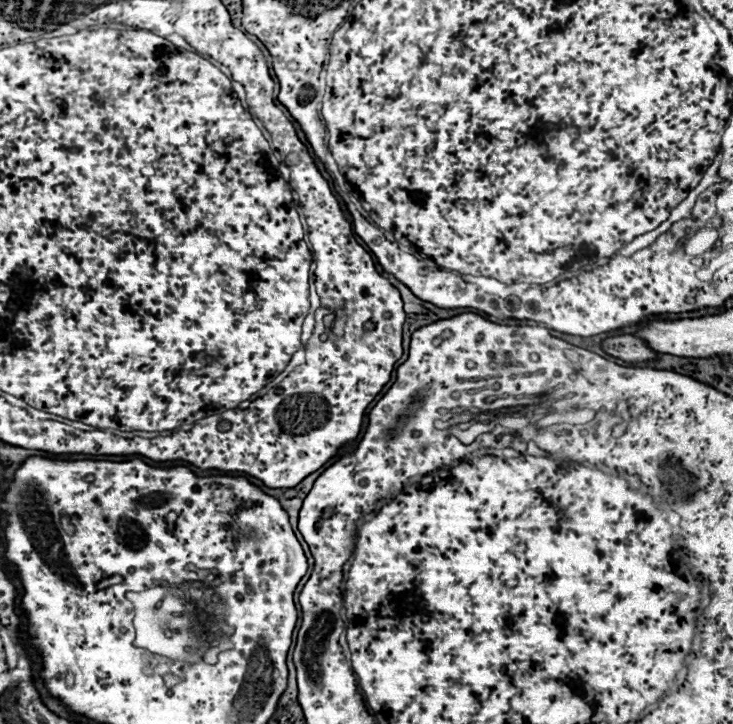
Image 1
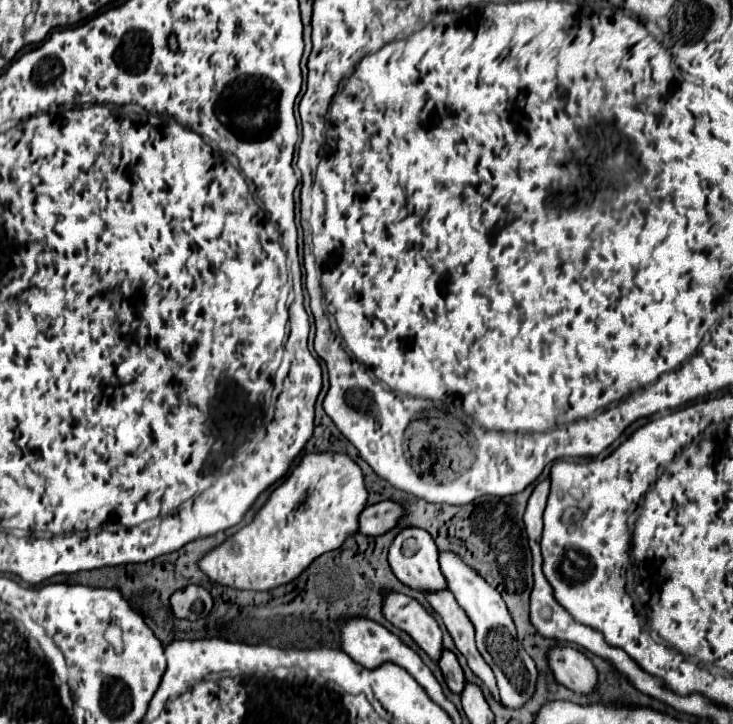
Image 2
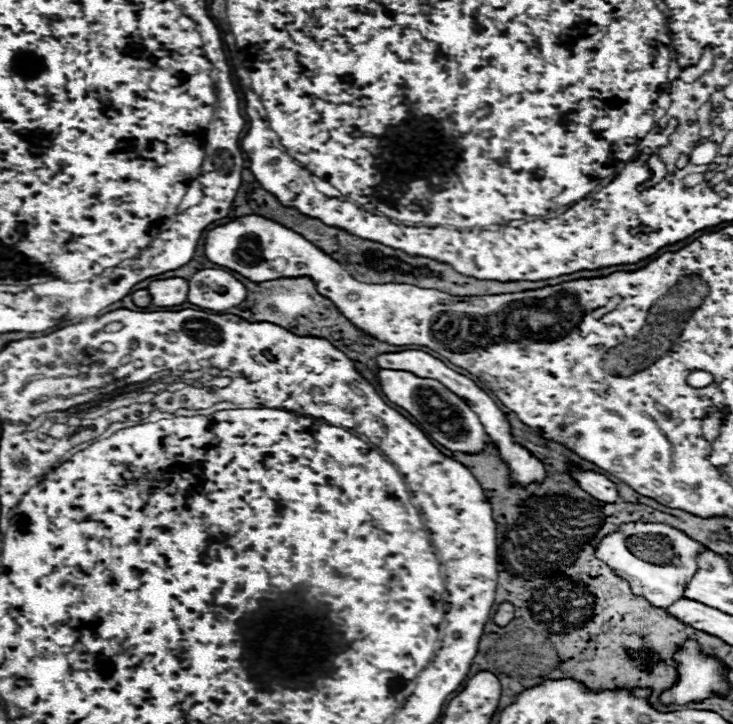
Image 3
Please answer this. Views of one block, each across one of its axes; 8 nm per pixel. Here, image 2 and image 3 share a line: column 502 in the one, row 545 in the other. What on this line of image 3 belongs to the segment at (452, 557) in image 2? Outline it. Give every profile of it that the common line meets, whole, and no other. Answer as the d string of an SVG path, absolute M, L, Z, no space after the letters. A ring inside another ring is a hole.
M636 522L624 524L622 532L606 536L596 550L596 556L608 562L608 566L612 566L624 580L628 580L634 594L644 594L648 602L658 608L668 608L676 600L686 598L684 590L688 580L692 580L698 570L696 556L706 550L708 548L704 544L692 540L678 528L672 528L664 522Z

